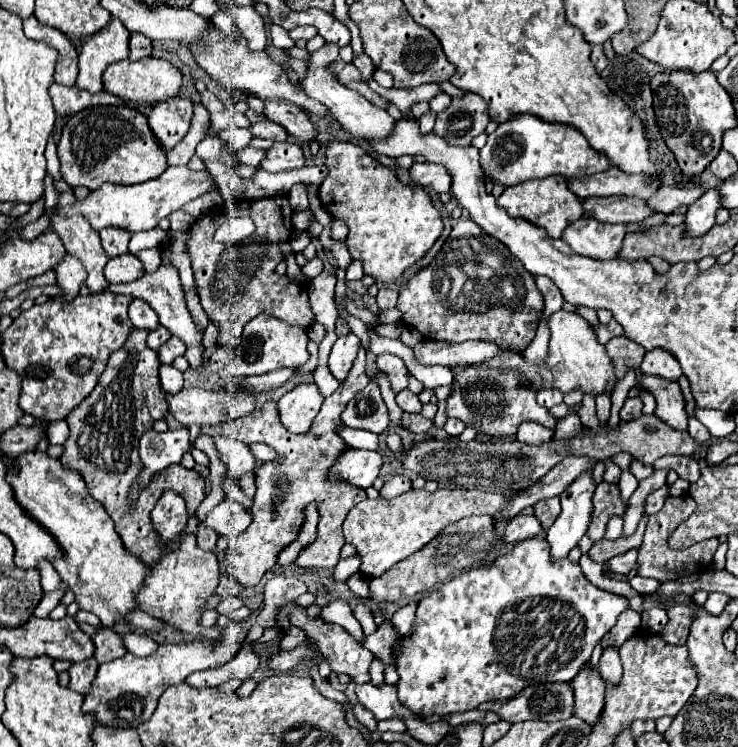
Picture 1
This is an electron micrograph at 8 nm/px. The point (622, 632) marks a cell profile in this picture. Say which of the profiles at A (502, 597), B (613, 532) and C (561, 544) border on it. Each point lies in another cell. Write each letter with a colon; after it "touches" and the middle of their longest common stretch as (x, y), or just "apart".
A: touches (615, 622)
B: apart
C: apart

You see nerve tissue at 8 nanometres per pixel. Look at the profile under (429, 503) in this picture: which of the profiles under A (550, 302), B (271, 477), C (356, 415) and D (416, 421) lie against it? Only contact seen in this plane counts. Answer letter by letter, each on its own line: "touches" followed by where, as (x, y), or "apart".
A: apart
B: touches (352, 507)
C: apart
D: apart

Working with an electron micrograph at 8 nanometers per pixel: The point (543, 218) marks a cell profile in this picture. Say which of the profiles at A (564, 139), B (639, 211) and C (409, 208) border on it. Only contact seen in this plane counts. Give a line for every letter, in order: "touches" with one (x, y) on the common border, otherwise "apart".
A: touches (539, 178)
B: touches (581, 206)
C: apart

